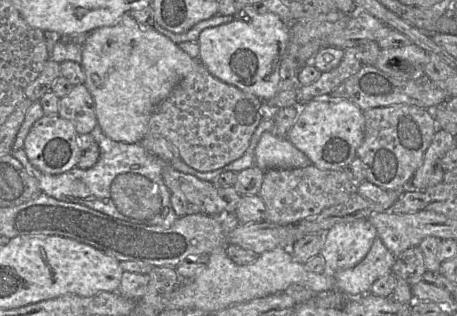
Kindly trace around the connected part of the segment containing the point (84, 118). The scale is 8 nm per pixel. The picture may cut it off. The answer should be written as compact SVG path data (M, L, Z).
M84 84L60 98L58 115L72 122L78 134L91 134L98 124L94 99Z

